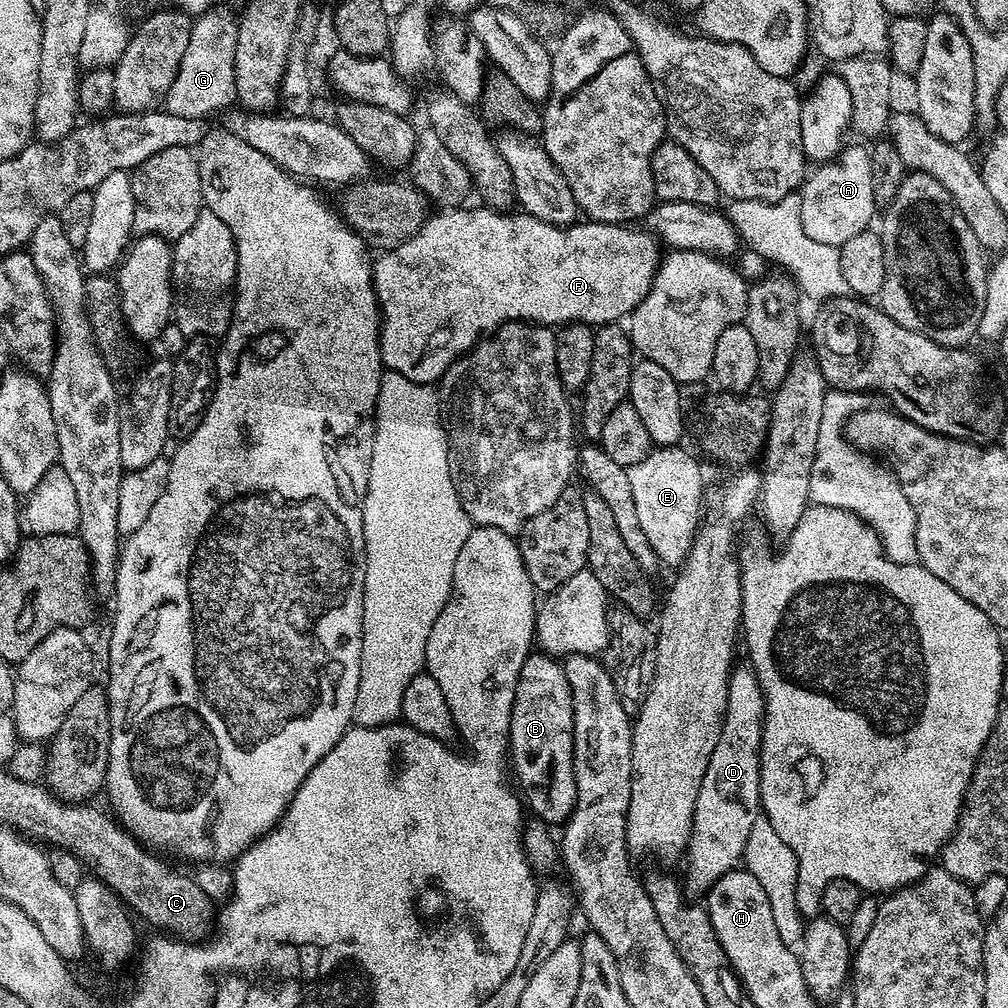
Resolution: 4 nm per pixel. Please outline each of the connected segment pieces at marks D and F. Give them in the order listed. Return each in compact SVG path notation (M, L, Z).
M733 667L728 678L728 706L724 711L724 725L720 728L718 746L710 754L708 770L700 787L696 813L693 816L692 835L688 838L688 884L692 888L708 890L717 884L727 872L741 863L744 847L750 836L751 826L762 812L760 803L760 741L764 722L764 689L751 667Z
M471 206L453 207L451 210L437 211L437 216L429 215L420 231L396 248L387 249L380 261L375 261L372 283L376 290L379 311L382 313L380 326L380 359L386 362L393 372L398 372L419 384L431 385L439 381L444 371L464 355L473 344L485 335L487 330L495 329L503 320L507 322L535 322L545 326L567 325L569 322L583 322L591 326L603 326L609 322L619 321L619 316L627 317L634 308L646 298L648 292L653 291L654 281L658 276L658 262L656 266L656 244L647 231L631 232L631 227L618 224L601 224L599 222L576 222L568 227L557 227L547 224L534 216L519 214L511 220L508 214L501 214L488 206L470 208Z

